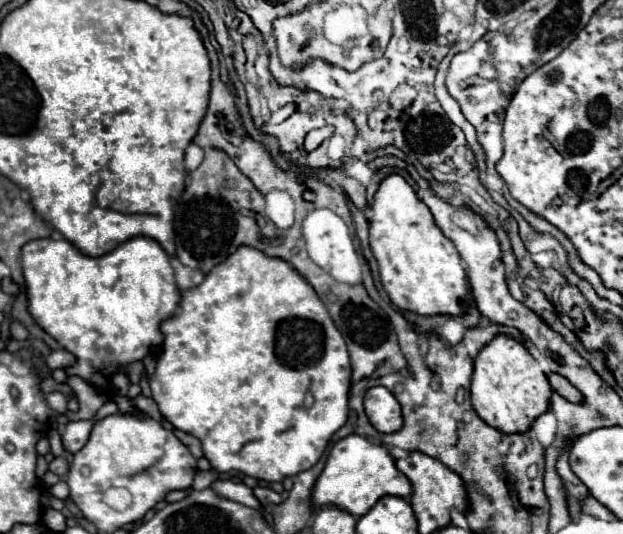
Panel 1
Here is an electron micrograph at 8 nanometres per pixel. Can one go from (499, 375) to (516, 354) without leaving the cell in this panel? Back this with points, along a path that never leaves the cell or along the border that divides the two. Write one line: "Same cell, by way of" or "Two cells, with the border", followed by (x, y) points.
Same cell, by way of (499, 368)

